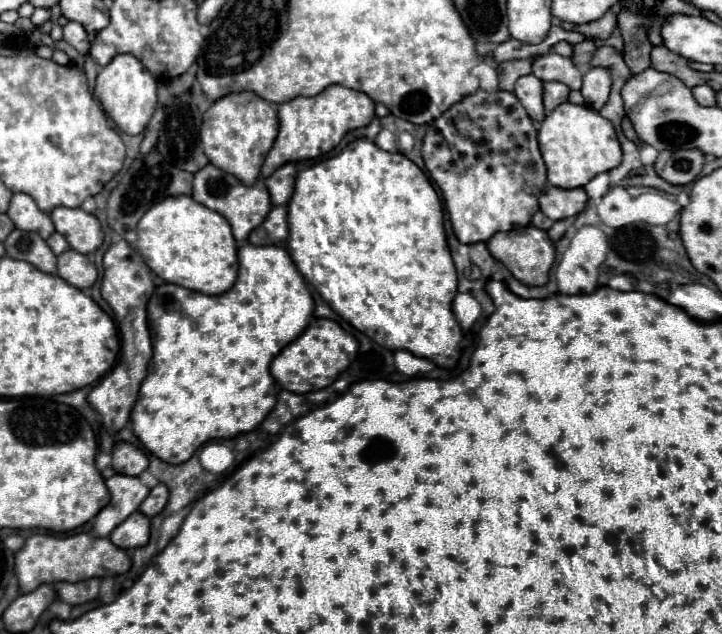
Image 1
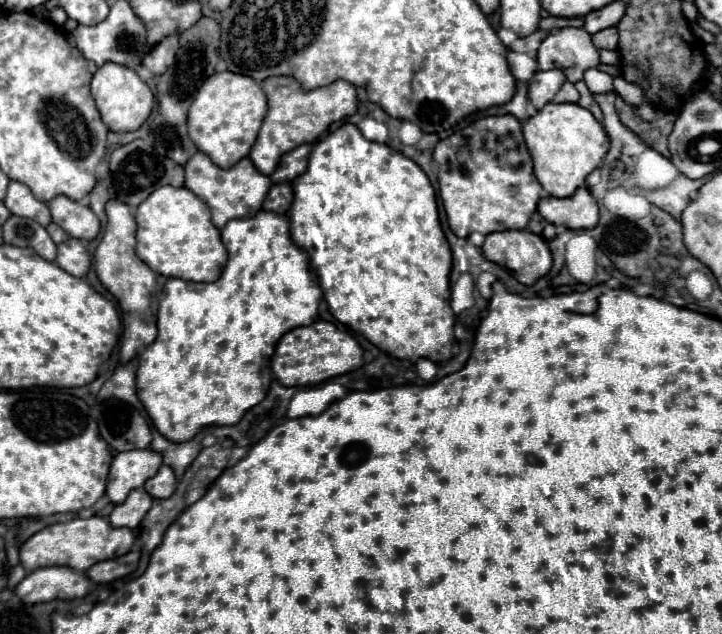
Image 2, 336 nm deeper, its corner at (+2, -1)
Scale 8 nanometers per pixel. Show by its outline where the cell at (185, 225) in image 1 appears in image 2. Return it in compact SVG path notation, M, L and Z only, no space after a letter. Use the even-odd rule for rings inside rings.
M161 186L137 210L137 256L157 274L189 282L215 282L225 264L227 250L211 222L209 206L187 188Z

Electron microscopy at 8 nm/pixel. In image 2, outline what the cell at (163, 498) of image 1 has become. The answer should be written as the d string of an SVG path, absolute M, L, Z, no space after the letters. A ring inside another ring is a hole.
M163 464L161 470L159 470L153 478L149 478L149 482L145 482L143 488L145 488L145 492L149 492L153 498L163 500L163 498L169 498L169 496L175 492L175 484L177 484L177 480L175 480L173 470Z

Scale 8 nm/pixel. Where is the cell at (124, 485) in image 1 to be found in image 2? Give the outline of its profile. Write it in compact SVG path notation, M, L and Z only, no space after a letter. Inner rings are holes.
M129 450L119 452L109 470L107 480L107 496L113 504L125 502L131 490L143 488L143 484L157 474L161 466L161 456L153 450Z

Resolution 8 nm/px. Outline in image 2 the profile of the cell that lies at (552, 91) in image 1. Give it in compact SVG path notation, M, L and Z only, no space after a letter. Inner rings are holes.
M565 82L553 98L553 102L577 102L577 100L579 100L579 92L571 82Z

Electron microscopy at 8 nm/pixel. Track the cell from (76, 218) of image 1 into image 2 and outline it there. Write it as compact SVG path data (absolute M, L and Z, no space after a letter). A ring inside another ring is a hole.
M65 196L53 198L49 204L53 222L57 222L71 238L79 240L93 240L99 234L99 218L91 212L91 208L73 202Z

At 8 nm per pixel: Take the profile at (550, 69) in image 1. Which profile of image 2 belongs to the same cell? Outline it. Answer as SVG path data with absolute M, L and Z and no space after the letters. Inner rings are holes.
M583 28L551 30L539 46L537 56L541 70L559 68L569 82L579 82L587 68L599 66L599 50L591 42L591 34Z

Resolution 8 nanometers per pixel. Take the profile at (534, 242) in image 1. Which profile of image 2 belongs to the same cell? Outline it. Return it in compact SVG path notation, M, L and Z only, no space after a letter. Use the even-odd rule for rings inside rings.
M505 230L505 232L493 232L485 238L485 244L481 246L483 254L487 260L507 268L513 272L513 276L525 284L525 286L531 286L535 284L541 276L545 276L549 270L551 270L551 252L549 252L549 246L547 242L539 236L539 234L533 234L529 230Z

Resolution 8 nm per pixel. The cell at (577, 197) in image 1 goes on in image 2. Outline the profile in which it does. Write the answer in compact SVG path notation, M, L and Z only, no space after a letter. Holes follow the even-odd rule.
M585 186L577 188L573 196L555 198L545 196L539 200L537 212L551 224L567 226L571 230L589 230L599 222L599 208L595 198Z

